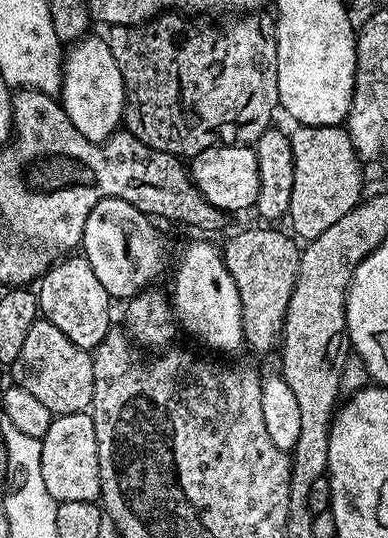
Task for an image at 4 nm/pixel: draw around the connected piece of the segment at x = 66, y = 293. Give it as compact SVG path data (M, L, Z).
M71 254L53 263L39 277L37 295L42 319L53 322L53 326L57 326L57 330L61 330L61 334L73 342L73 346L94 350L103 341L105 334L112 331L113 298L105 286L101 286L97 274L93 274L93 266L89 266L87 257L82 254Z

